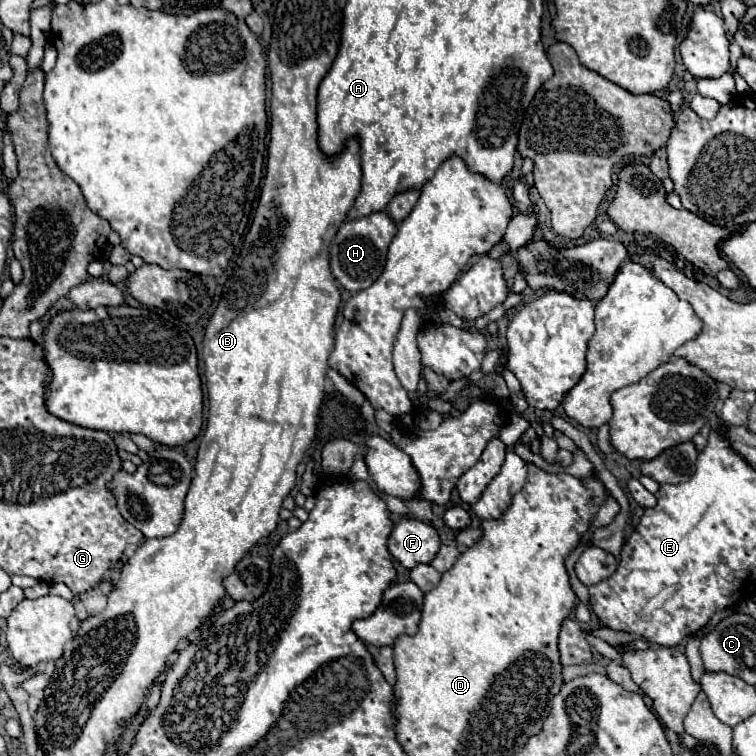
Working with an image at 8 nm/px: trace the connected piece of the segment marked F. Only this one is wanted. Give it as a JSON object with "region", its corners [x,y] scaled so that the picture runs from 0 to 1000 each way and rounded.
{"region":[[[533,685],[522,690],[512,714],[517,735],[541,754],[552,746],[567,746],[581,730],[581,722],[583,714],[575,698],[546,685]]]}

